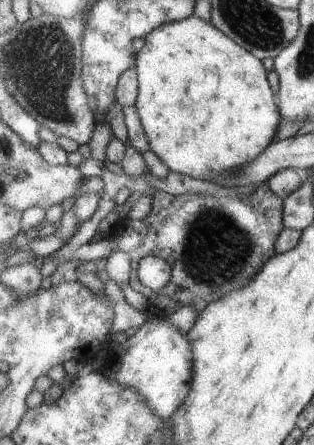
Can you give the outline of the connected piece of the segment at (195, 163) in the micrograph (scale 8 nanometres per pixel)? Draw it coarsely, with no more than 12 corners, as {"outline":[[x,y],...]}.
{"outline":[[193,16],[145,36],[137,109],[217,183],[279,134],[255,54]]}

